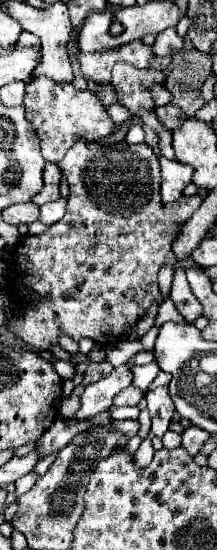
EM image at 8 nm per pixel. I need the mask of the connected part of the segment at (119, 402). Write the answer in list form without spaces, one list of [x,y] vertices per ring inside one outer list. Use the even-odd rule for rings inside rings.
[[[130,385],[128,389],[120,391],[120,393],[118,393],[116,397],[114,397],[114,403],[112,403],[112,407],[124,407],[124,405],[138,405],[138,403],[140,403],[140,399],[142,399],[144,395],[146,395],[144,391],[140,391],[138,387]]]

